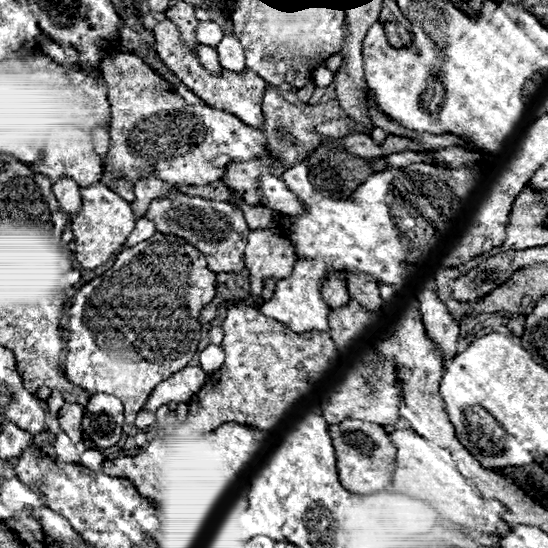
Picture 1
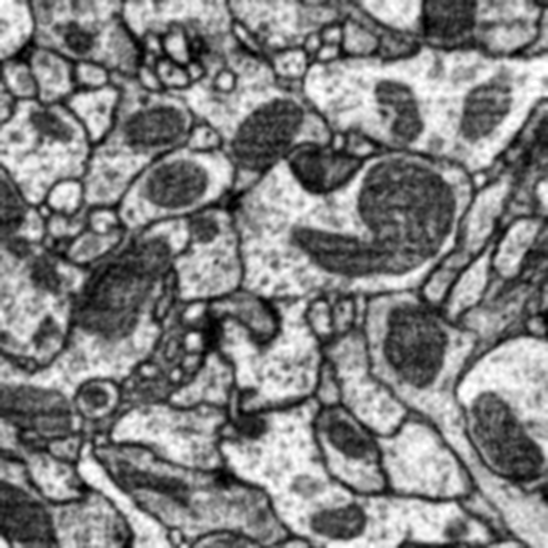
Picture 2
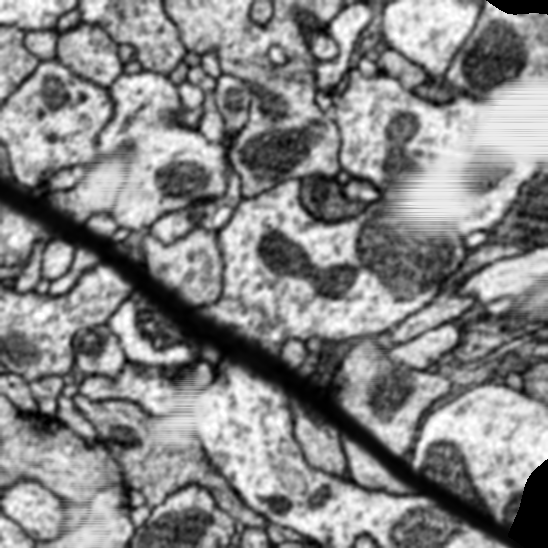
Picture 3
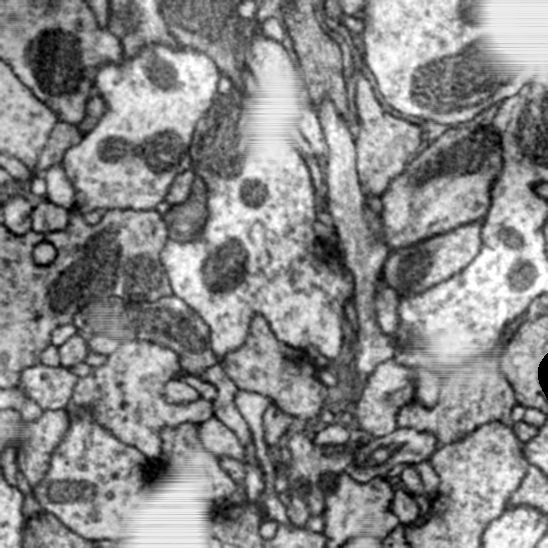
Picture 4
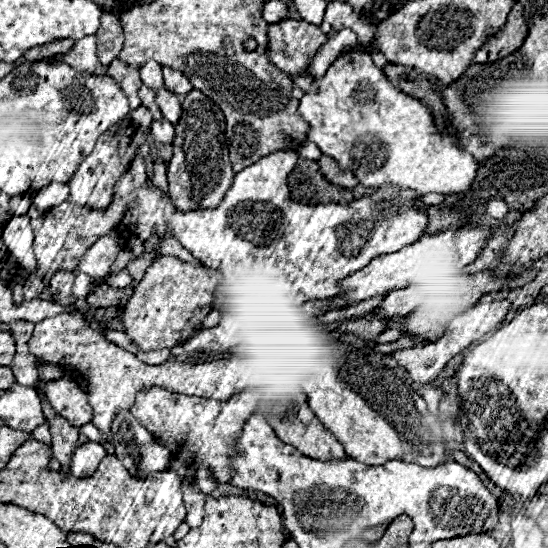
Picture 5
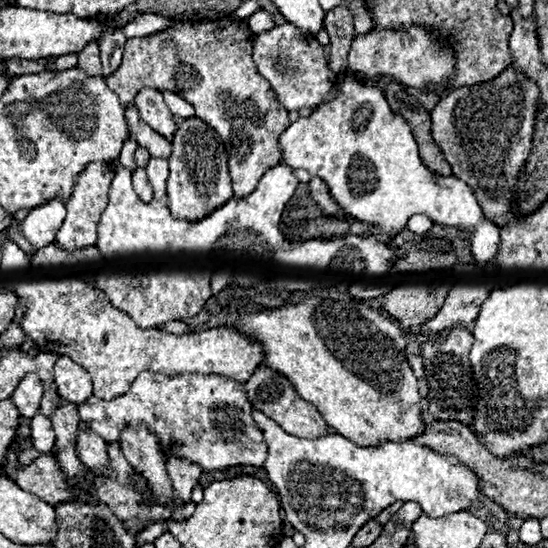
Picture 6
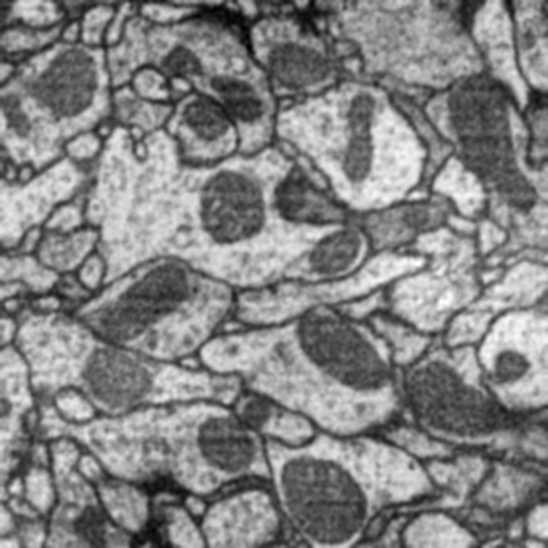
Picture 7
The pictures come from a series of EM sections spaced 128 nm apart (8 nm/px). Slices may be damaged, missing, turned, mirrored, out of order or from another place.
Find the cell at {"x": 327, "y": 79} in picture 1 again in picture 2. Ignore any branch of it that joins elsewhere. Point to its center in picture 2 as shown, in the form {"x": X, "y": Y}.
{"x": 327, "y": 53}

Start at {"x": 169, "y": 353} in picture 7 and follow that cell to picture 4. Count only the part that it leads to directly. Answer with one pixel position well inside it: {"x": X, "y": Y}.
{"x": 264, "y": 364}

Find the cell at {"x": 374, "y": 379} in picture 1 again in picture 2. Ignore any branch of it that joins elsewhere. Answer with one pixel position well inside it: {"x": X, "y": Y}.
{"x": 372, "y": 404}

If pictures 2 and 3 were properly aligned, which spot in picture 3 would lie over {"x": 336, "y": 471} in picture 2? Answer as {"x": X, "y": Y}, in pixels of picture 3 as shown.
{"x": 312, "y": 457}

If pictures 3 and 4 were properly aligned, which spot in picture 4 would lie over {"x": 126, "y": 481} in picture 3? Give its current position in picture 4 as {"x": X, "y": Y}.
{"x": 503, "y": 427}

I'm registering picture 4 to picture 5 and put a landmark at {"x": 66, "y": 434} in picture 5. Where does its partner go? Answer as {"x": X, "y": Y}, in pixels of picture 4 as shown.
{"x": 397, "y": 506}

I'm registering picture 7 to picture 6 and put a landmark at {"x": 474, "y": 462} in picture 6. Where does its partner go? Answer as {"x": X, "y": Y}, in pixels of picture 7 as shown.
{"x": 474, "y": 477}

